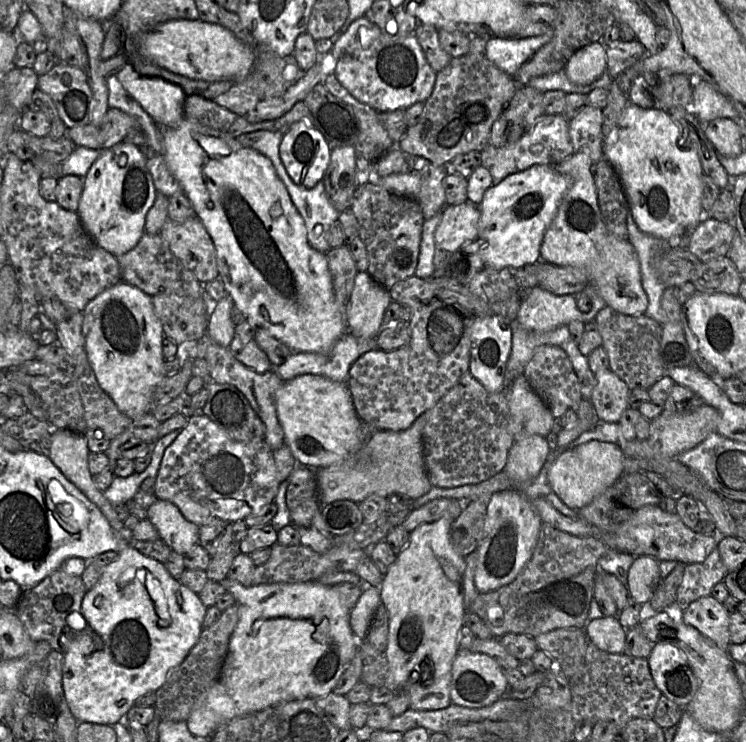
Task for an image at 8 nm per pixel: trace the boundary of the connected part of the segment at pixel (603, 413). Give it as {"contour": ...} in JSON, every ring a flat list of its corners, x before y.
{"contour":[[610,369,595,373,596,386,589,401,594,406,600,422,618,423,629,408,631,390,617,374]]}

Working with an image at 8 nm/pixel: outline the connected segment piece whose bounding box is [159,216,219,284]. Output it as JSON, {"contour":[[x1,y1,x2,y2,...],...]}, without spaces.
{"contour":[[194,216,184,222,175,222,168,218,159,235,198,281,204,284,218,279,216,251,199,218]]}

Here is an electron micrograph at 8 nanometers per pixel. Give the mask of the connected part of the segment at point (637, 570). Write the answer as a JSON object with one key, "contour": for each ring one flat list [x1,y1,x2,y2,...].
{"contour":[[638,556,628,571,628,594,635,602,647,605,662,578,659,561,651,556]]}

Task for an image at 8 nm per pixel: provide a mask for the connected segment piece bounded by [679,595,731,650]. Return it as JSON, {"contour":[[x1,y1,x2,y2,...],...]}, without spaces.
{"contour":[[711,595,691,603,679,618,696,628,704,637,722,650,728,650,730,642,730,613]]}

